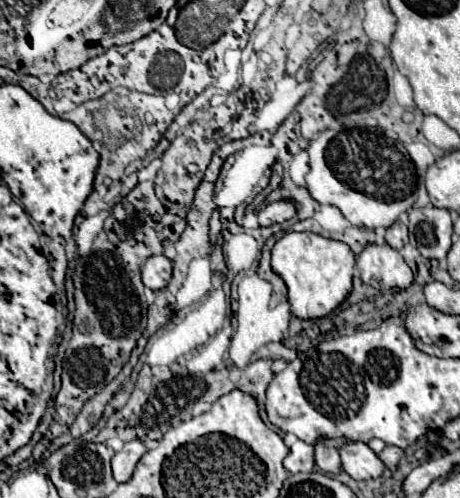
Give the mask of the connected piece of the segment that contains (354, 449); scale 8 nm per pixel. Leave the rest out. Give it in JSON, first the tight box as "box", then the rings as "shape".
{"box":[339,443,385,479],"shape":[[[347,443],[339,449],[339,455],[345,473],[353,479],[377,479],[385,471],[383,461],[369,449],[367,443]]]}

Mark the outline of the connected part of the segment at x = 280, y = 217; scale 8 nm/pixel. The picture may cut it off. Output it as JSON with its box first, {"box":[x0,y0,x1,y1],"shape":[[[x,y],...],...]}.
{"box":[257,203,295,227],"shape":[[[269,203],[265,209],[257,213],[257,221],[261,227],[269,227],[287,221],[293,215],[295,215],[295,203]]]}

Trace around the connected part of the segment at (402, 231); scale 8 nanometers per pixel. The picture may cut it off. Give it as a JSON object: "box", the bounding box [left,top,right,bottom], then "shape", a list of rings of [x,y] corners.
{"box":[385,221,409,251],"shape":[[[397,221],[393,227],[387,229],[385,241],[387,241],[387,245],[391,245],[393,249],[399,251],[399,249],[405,247],[405,243],[409,241],[409,239],[407,239],[407,227],[405,227],[401,221]]]}

